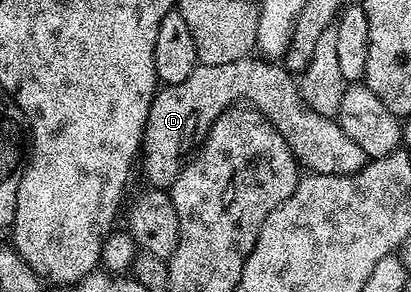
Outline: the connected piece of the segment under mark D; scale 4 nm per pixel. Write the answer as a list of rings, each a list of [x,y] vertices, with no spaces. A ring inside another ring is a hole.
[[[249,55],[243,57],[242,59],[234,59],[234,63],[218,63],[217,65],[201,65],[197,64],[194,71],[190,71],[190,75],[186,75],[186,79],[182,79],[182,83],[177,85],[164,85],[163,88],[157,92],[156,96],[152,98],[152,106],[150,107],[150,115],[146,119],[146,127],[144,128],[144,140],[142,142],[142,165],[144,161],[144,175],[148,179],[147,184],[154,189],[163,189],[165,191],[171,190],[174,179],[178,179],[182,168],[182,160],[180,161],[180,156],[183,153],[191,154],[193,150],[197,148],[203,142],[204,138],[208,136],[208,129],[215,123],[222,114],[224,114],[228,109],[239,106],[243,103],[245,106],[257,109],[271,125],[273,125],[276,130],[282,135],[282,139],[286,139],[286,143],[290,147],[290,151],[296,157],[297,162],[301,166],[304,165],[308,168],[307,172],[309,174],[321,173],[322,175],[342,175],[343,177],[350,177],[352,174],[356,173],[359,169],[363,168],[364,165],[368,164],[370,158],[364,154],[362,147],[358,147],[358,143],[354,143],[354,139],[350,139],[350,135],[346,135],[346,131],[342,131],[339,120],[324,117],[318,111],[309,109],[308,105],[302,99],[300,94],[300,87],[297,78],[293,74],[289,73],[287,69],[284,68],[283,64],[267,60],[259,55]]]

